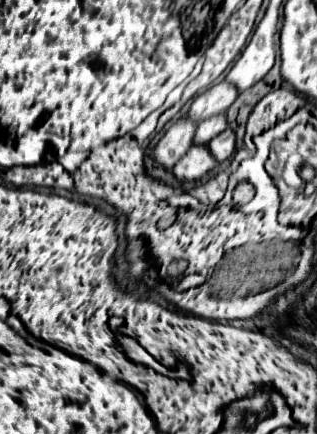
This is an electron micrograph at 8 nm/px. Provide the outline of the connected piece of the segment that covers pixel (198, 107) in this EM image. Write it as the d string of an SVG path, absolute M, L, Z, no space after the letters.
M217 83L213 87L209 87L207 91L203 91L189 107L189 111L185 113L187 119L191 119L193 123L201 123L203 119L215 117L225 113L231 103L237 99L237 89L231 83Z

